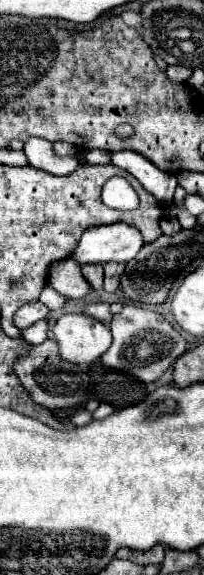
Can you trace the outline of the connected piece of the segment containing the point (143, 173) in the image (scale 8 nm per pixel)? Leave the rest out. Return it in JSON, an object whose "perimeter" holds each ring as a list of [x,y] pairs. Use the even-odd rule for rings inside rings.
{"perimeter":[[[115,152],[113,164],[127,170],[131,176],[135,176],[143,188],[153,194],[159,202],[173,202],[173,192],[177,188],[175,174],[163,172],[157,166],[153,166],[147,158],[143,158],[137,152]]]}

